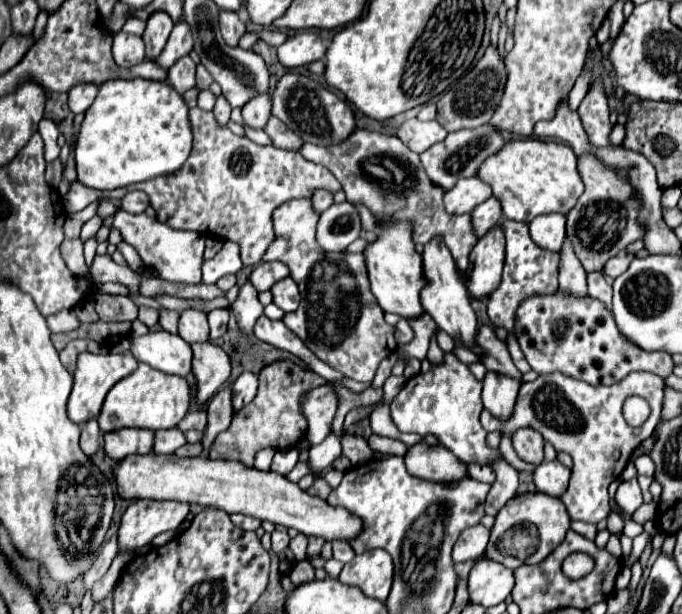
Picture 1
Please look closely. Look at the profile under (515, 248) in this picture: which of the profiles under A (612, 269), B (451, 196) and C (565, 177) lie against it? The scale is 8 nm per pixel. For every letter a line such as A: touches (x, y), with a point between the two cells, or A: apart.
A: apart
B: apart
C: touches (516, 220)

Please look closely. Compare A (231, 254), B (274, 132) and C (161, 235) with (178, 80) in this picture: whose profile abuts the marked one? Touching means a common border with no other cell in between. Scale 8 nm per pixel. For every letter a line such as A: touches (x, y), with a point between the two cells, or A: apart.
A: apart
B: apart
C: apart

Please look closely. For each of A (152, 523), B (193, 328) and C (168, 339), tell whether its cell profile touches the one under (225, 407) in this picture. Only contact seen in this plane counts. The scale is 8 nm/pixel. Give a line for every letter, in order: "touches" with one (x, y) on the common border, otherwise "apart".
A: apart
B: apart
C: apart

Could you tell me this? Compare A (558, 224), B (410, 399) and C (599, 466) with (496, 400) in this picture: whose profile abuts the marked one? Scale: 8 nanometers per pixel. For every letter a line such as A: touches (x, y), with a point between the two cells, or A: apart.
A: apart
B: touches (480, 395)
C: touches (512, 409)

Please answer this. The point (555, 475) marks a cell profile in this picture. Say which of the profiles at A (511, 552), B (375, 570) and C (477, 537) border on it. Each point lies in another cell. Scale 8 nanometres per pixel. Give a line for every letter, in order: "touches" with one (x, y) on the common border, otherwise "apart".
A: touches (545, 493)
B: apart
C: apart

